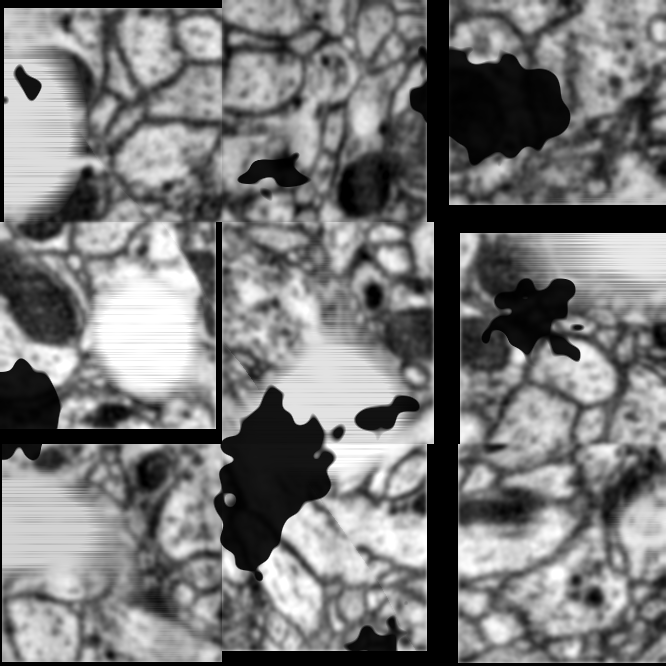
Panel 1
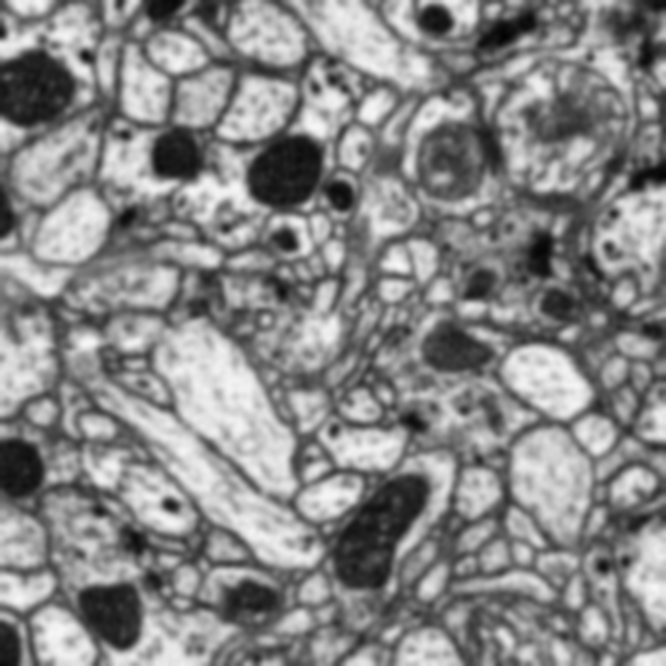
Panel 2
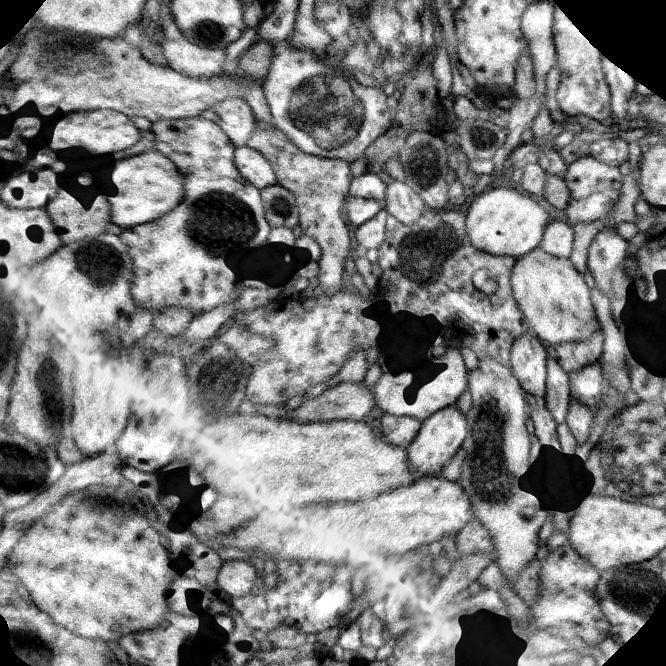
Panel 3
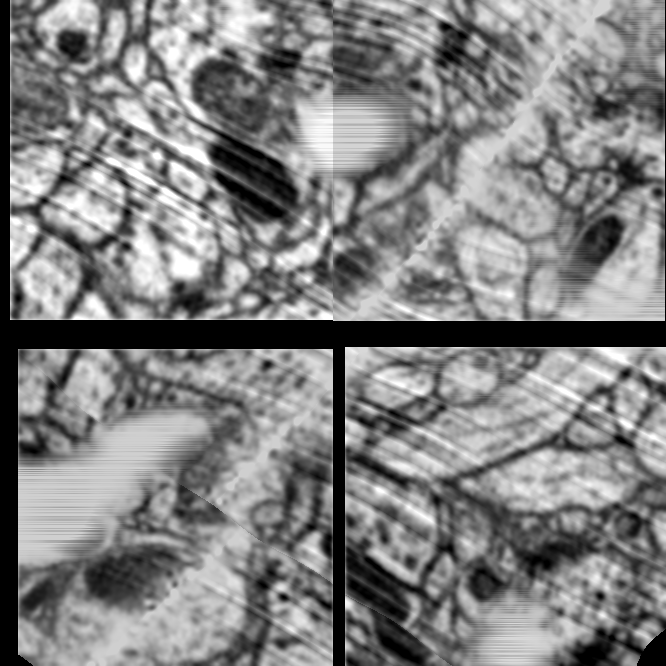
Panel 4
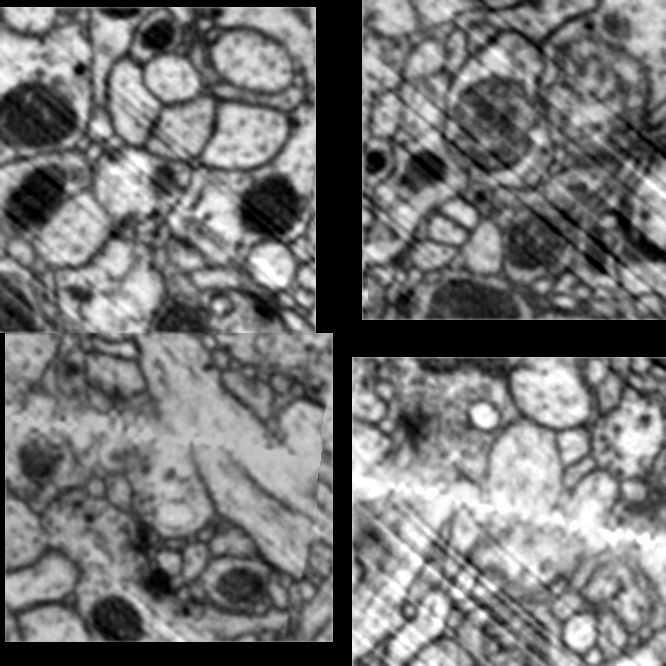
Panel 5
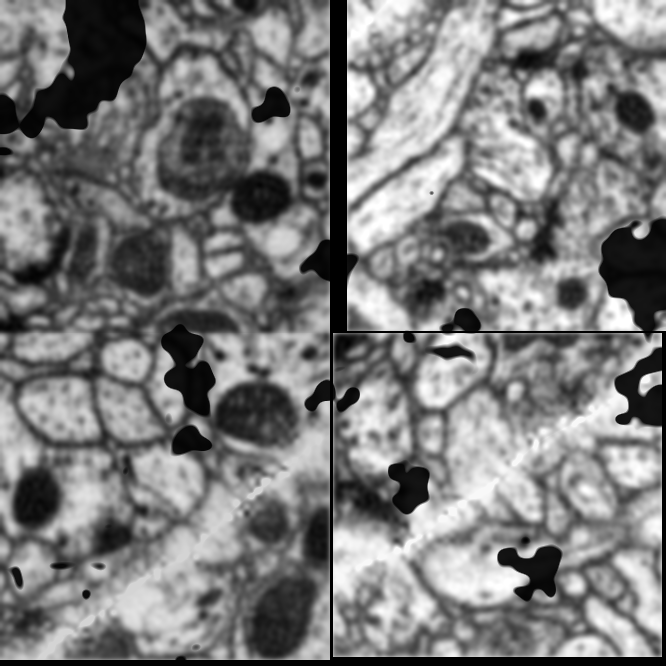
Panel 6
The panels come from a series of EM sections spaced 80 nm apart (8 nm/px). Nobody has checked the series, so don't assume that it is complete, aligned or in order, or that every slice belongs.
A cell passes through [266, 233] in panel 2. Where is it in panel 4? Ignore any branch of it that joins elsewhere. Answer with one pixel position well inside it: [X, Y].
[237, 272]

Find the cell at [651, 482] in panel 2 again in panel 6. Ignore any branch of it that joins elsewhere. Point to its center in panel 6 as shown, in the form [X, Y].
[404, 610]

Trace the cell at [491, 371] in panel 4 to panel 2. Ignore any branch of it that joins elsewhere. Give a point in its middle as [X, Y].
[330, 499]

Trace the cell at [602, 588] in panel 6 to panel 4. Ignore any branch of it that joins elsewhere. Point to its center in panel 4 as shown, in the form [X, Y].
[585, 431]

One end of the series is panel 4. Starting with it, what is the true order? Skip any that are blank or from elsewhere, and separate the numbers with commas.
4, 1, 6, 5, 3, 2

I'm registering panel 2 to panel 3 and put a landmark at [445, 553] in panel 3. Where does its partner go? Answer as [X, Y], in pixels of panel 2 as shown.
[286, 595]

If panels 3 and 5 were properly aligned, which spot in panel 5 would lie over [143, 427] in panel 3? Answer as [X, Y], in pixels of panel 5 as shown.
[91, 283]

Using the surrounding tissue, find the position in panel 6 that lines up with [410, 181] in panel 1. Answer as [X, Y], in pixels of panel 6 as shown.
[207, 190]

